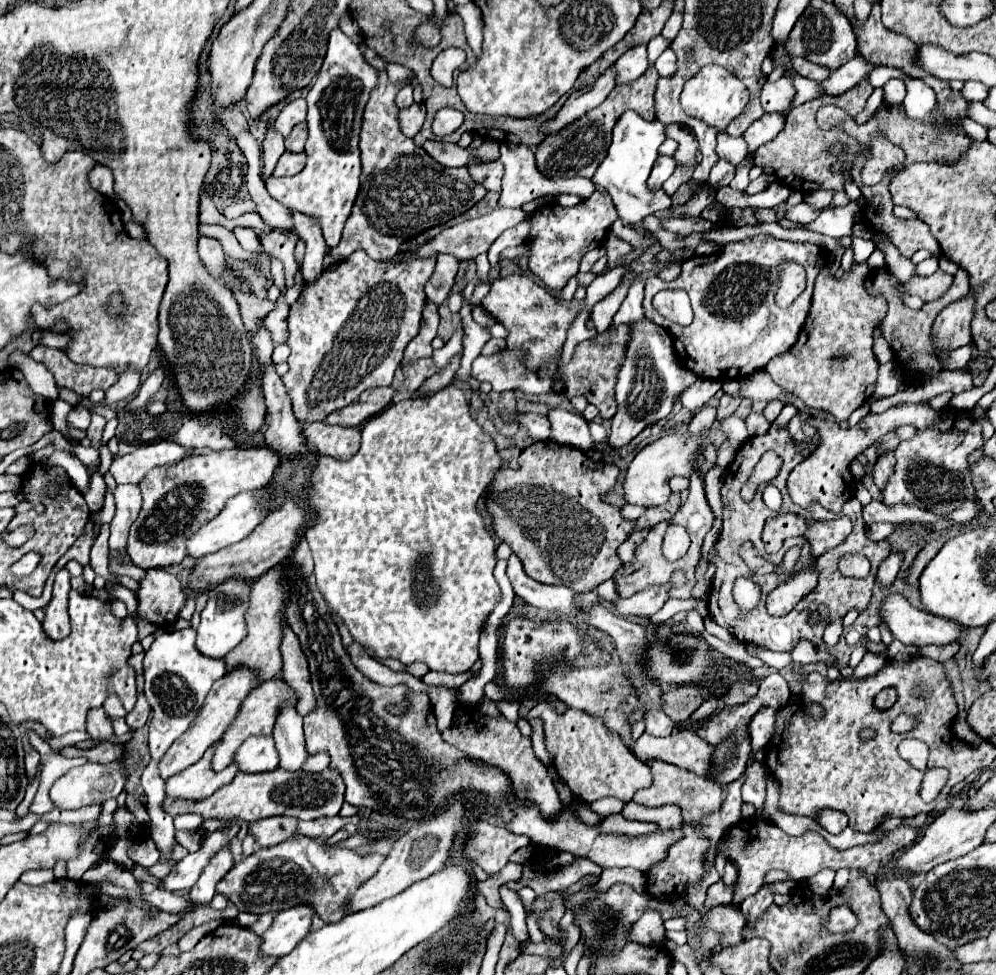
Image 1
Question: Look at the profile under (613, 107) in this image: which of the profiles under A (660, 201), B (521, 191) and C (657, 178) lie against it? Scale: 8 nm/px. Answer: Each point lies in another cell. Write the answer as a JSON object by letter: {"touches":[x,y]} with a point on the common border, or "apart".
{"A":{"touches":[612,135]},"B":{"touches":[555,176]},"C":"apart"}

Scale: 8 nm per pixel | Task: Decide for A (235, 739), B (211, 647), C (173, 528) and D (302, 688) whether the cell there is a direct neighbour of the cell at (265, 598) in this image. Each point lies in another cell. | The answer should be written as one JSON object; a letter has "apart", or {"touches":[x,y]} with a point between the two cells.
{"A":{"touches":[267,680]},"B":{"touches":[245,623]},"C":"apart","D":{"touches":[280,649]}}

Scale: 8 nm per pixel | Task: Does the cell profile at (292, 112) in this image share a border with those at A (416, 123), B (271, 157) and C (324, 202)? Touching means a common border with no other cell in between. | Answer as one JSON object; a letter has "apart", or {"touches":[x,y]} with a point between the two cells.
{"A":"apart","B":{"touches":[277,132]},"C":{"touches":[306,108]}}

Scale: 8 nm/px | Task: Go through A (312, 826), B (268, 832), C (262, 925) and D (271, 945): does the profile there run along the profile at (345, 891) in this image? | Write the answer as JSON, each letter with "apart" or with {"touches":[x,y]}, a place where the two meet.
{"A":{"touches":[313,837]},"B":{"touches":[277,843]},"C":{"touches":[269,911]},"D":{"touches":[298,905]}}

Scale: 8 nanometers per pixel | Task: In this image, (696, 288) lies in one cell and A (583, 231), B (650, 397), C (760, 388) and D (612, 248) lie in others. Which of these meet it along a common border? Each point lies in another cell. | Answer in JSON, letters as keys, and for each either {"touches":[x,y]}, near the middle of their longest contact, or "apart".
{"A":"apart","B":{"touches":[673,345]},"C":{"touches":[751,373]},"D":"apart"}

